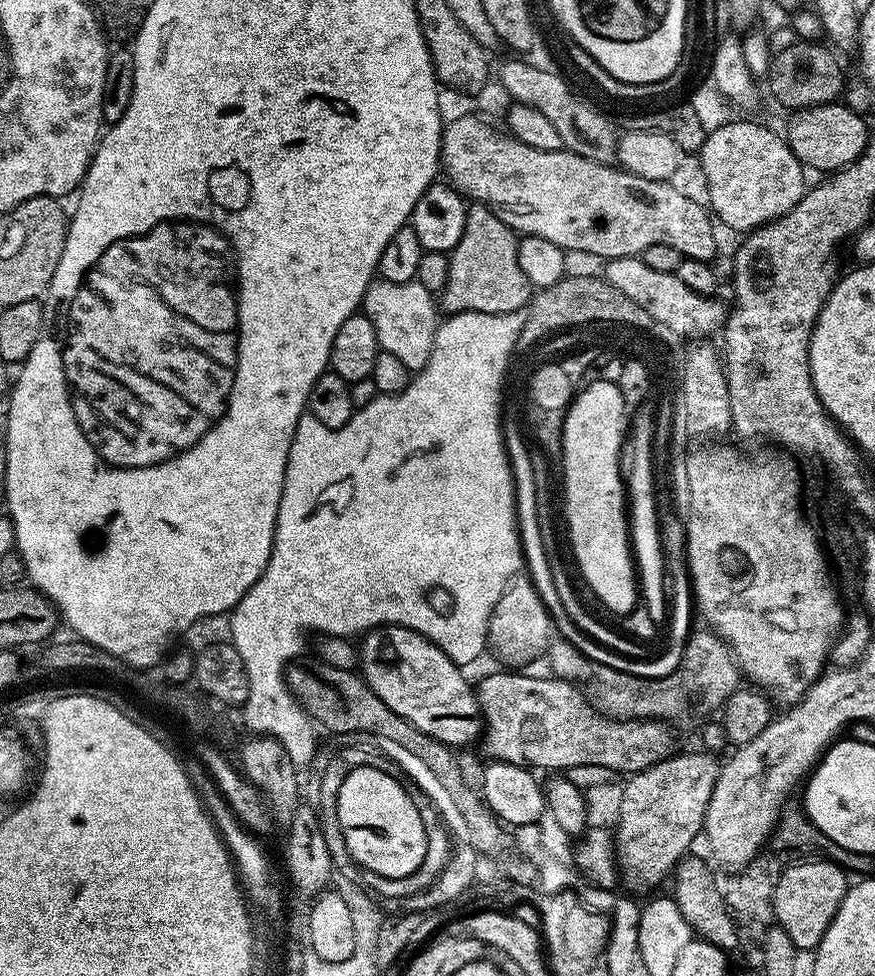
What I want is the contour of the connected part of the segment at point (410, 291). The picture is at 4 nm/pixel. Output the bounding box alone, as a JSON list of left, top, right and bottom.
[362,279,438,374]

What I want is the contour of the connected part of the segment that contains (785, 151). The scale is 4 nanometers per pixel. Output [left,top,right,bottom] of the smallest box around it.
[698,118,806,234]

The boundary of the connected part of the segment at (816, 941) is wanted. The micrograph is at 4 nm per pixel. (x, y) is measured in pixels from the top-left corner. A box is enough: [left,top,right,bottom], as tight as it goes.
[771,858,850,949]

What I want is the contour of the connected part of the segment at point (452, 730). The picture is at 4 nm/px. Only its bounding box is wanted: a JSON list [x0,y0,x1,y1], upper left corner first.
[359,624,482,746]

